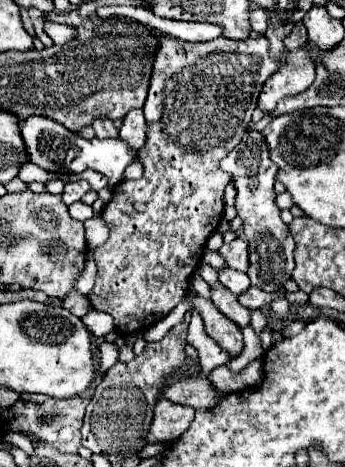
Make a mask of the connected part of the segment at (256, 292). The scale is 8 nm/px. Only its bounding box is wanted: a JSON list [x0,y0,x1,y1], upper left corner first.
[237,286,285,310]

